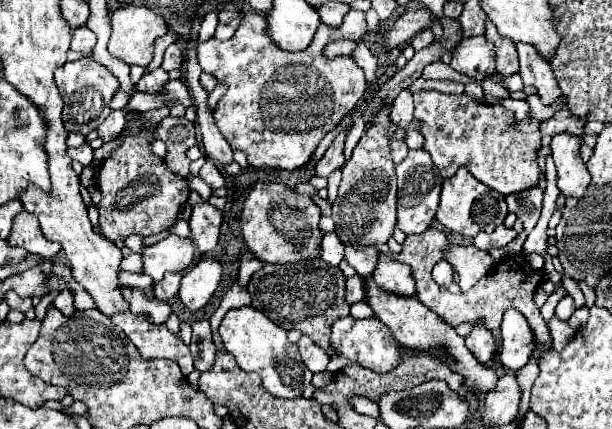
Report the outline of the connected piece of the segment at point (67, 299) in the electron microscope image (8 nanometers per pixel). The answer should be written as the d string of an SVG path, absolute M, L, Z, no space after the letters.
M69 289L61 291L61 293L55 297L53 305L55 305L59 311L63 311L65 315L73 315L73 313L75 313L75 307L73 307L73 293L71 293Z

